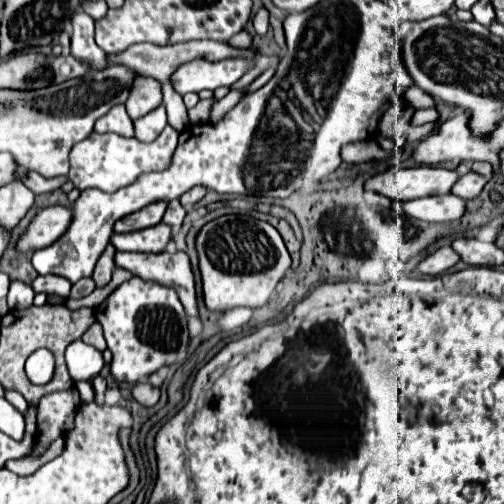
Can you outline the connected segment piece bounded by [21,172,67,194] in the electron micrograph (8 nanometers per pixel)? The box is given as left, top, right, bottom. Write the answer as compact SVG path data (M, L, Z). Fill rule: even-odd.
M25 172L25 174L21 174L21 180L35 192L35 194L43 194L43 192L53 192L55 188L59 188L61 184L65 184L67 182L67 178L63 176L63 178L51 178L51 180L47 180L47 178L43 178L43 176L39 176L37 172Z

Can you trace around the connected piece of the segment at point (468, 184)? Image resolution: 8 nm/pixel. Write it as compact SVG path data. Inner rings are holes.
M469 172L457 180L457 184L453 186L453 194L463 198L463 200L471 200L471 198L477 198L481 194L485 184L487 184L487 180L481 174Z

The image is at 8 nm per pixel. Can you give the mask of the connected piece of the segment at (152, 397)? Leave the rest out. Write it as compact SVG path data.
M149 382L135 384L131 392L133 392L133 398L135 398L139 404L143 404L143 406L155 406L155 404L159 402L159 396L161 396L159 388L151 386Z

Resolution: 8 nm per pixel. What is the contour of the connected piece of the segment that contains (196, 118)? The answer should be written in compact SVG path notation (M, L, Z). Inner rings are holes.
M201 100L195 108L189 110L189 120L191 124L205 124L209 118L209 110L211 110L213 100Z

